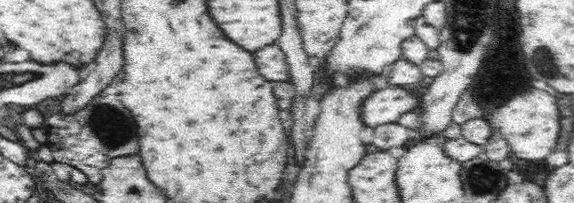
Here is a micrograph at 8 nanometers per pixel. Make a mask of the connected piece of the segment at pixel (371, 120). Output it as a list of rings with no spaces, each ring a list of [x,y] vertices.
[[[390,86],[384,89],[376,88],[359,103],[360,122],[366,127],[378,127],[382,123],[396,123],[400,116],[417,111],[418,97],[409,89],[400,86]]]

